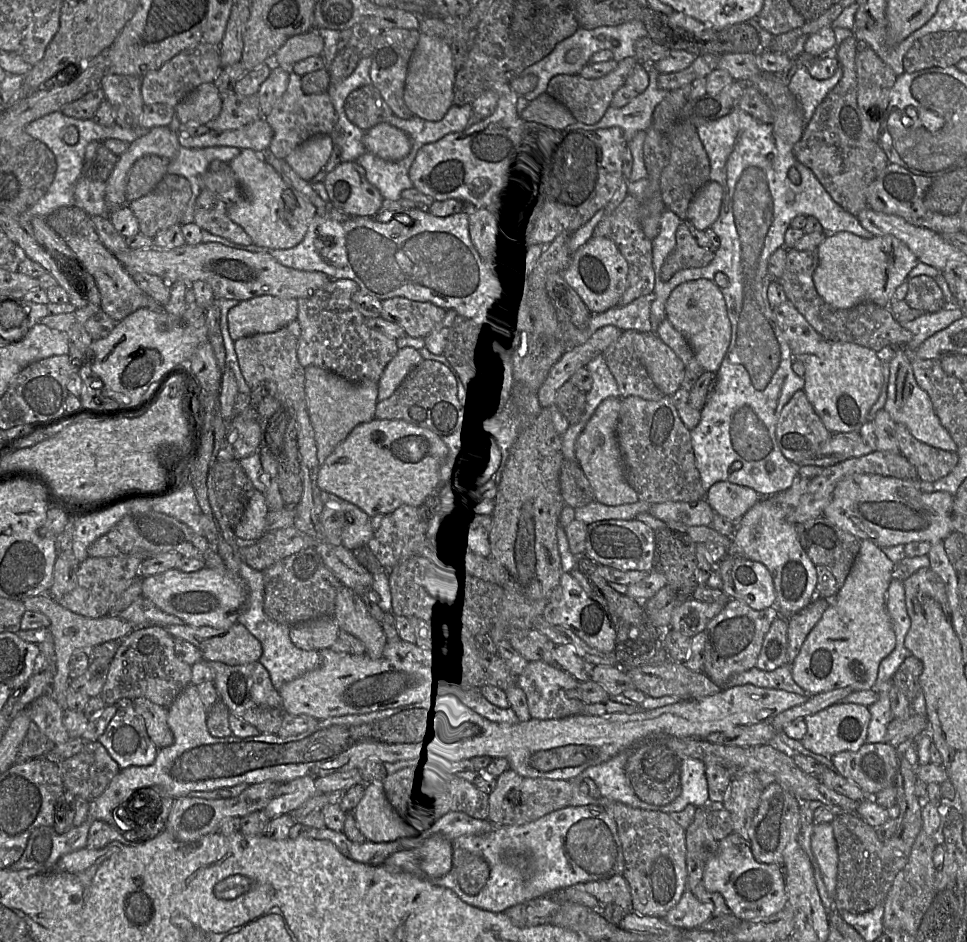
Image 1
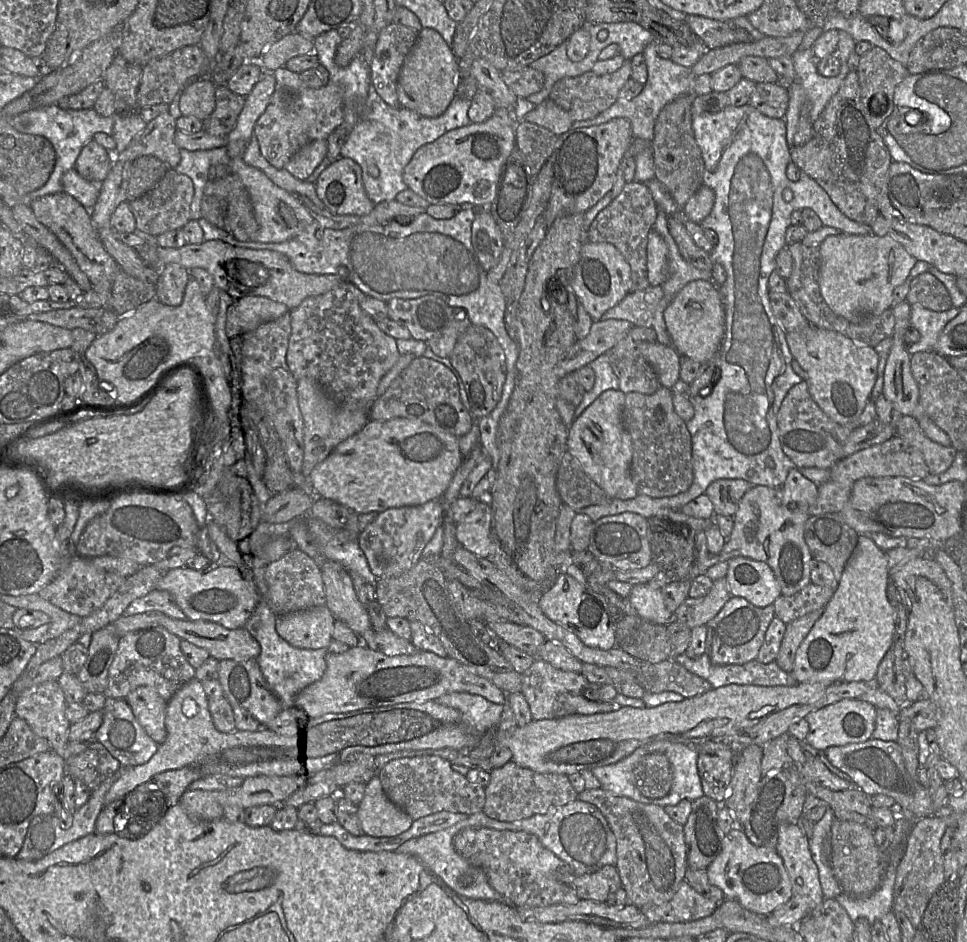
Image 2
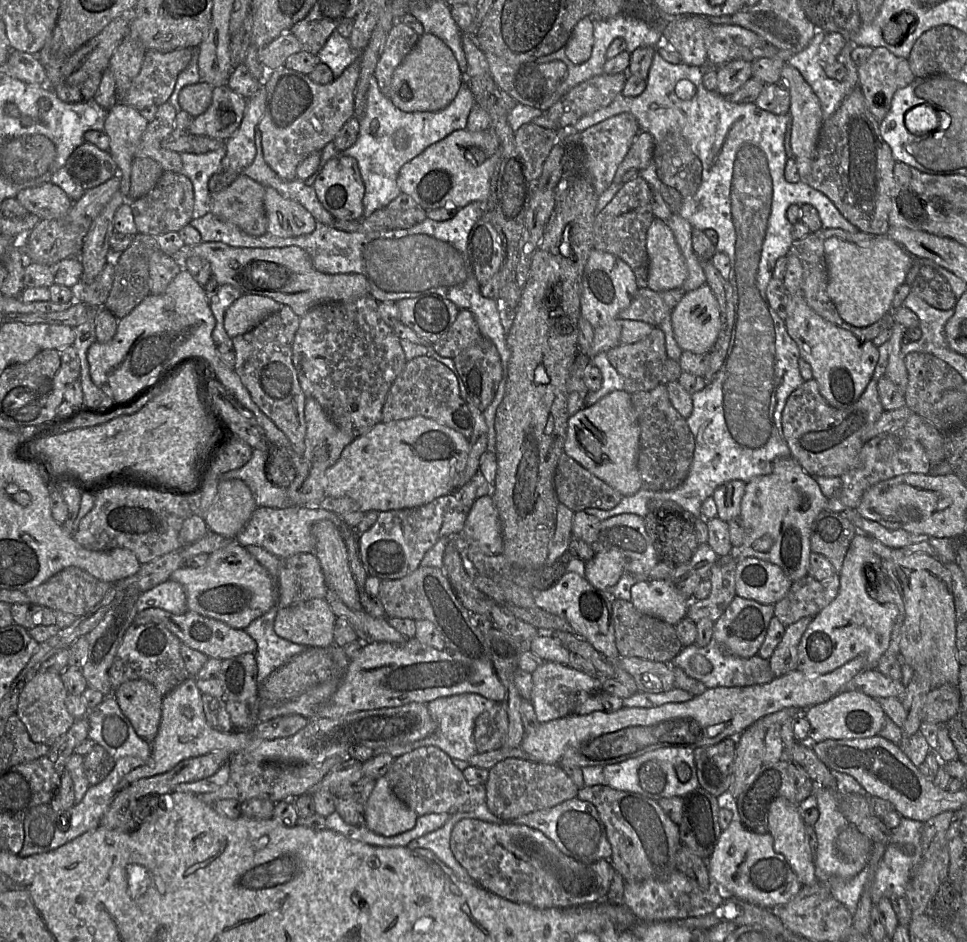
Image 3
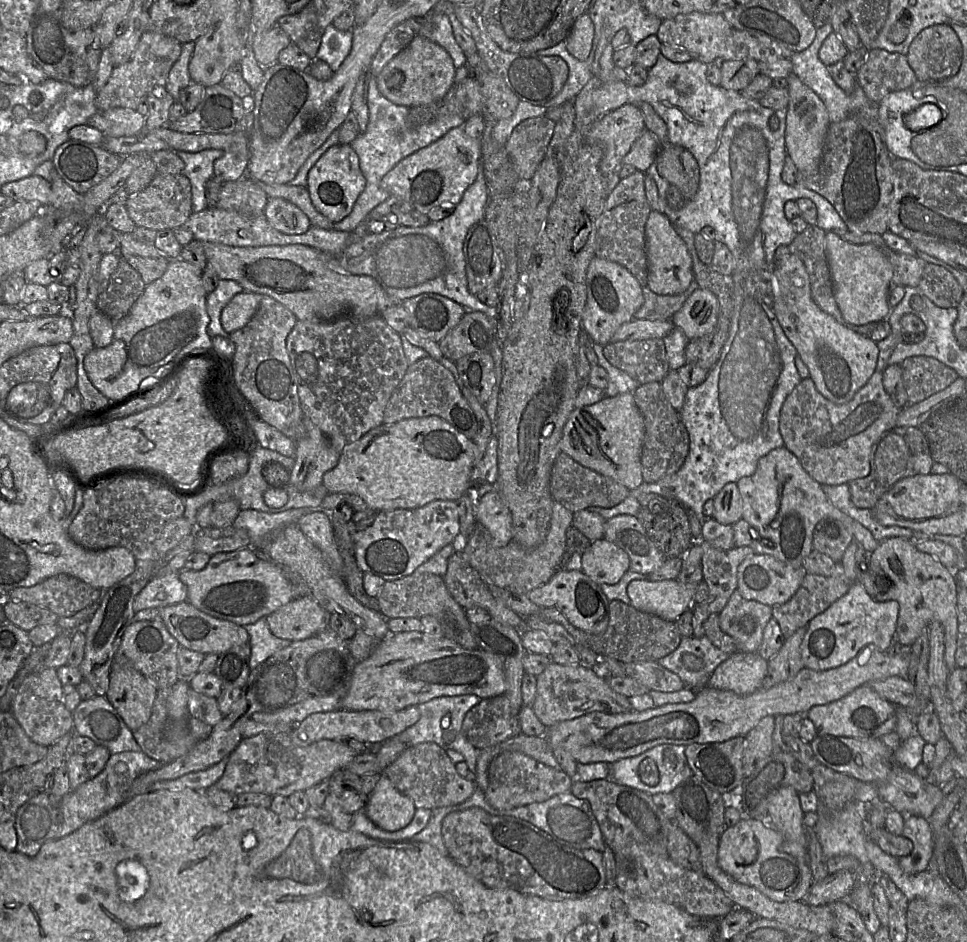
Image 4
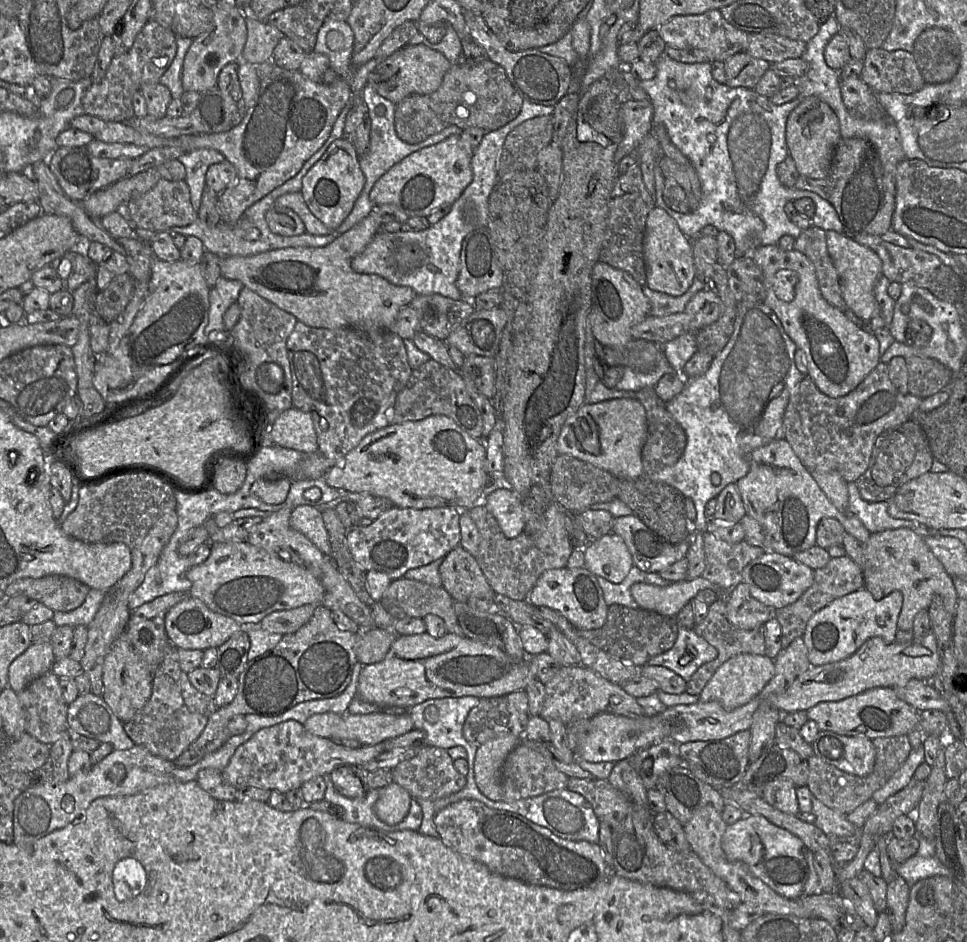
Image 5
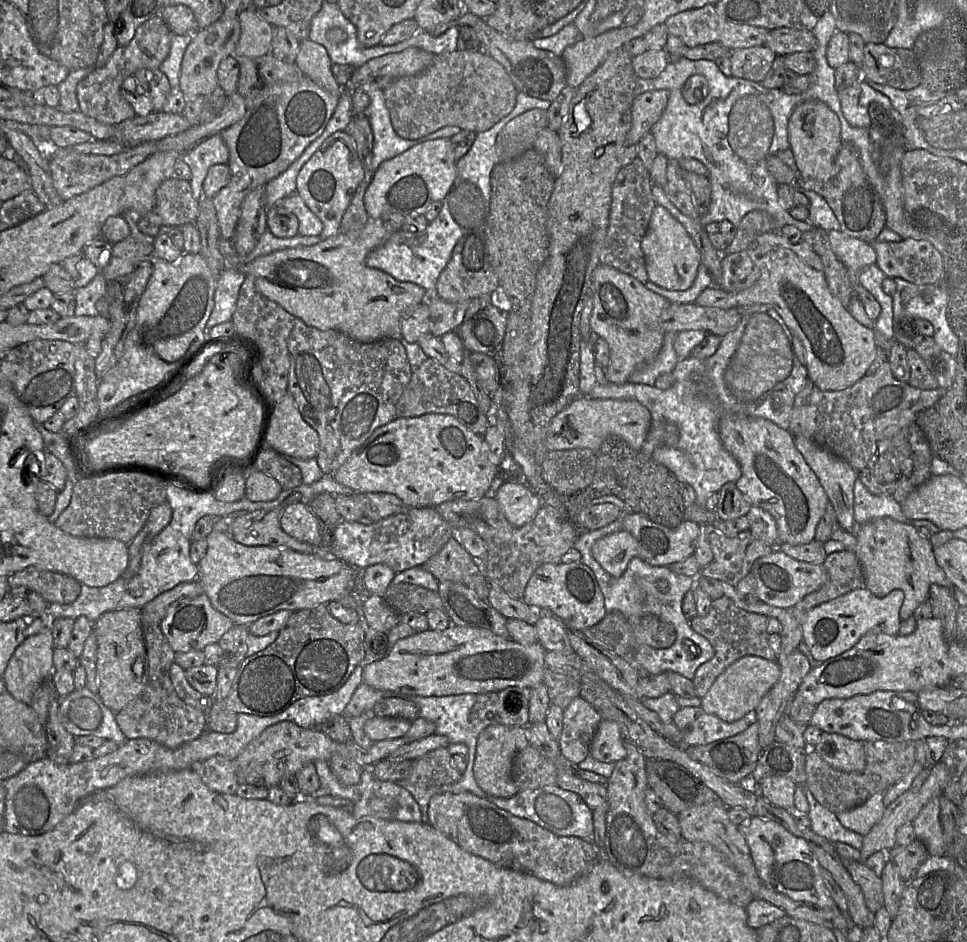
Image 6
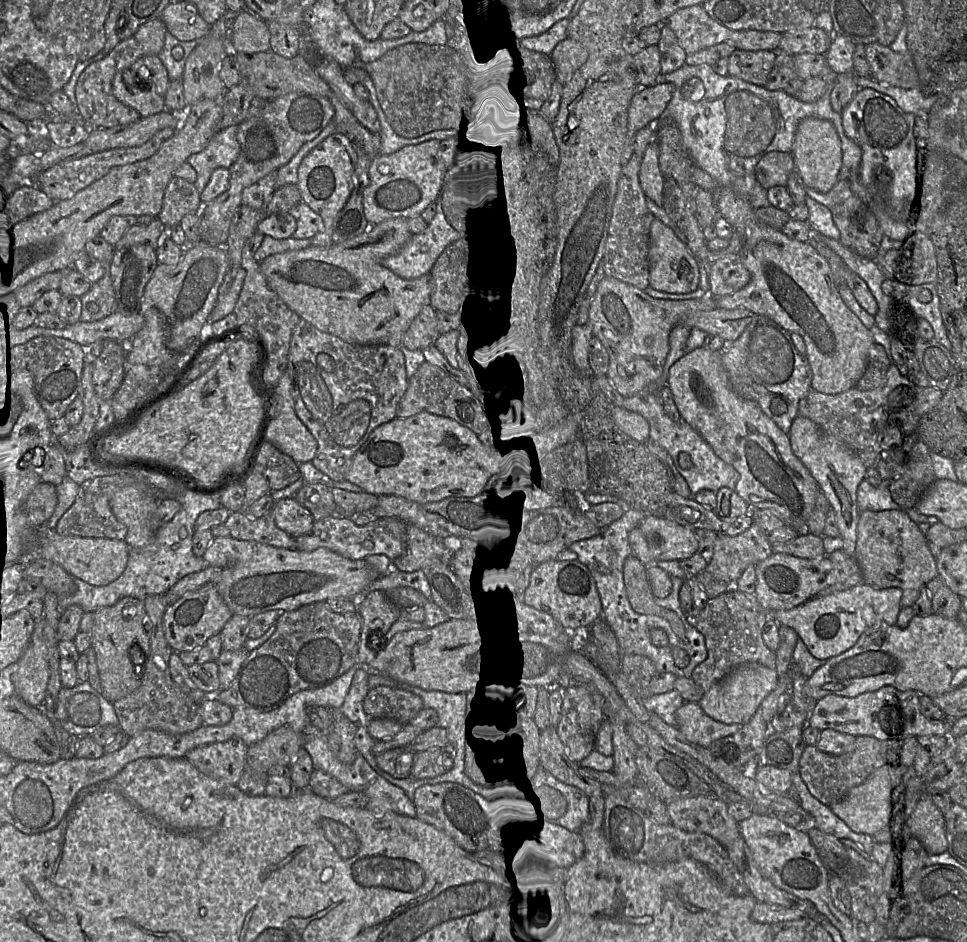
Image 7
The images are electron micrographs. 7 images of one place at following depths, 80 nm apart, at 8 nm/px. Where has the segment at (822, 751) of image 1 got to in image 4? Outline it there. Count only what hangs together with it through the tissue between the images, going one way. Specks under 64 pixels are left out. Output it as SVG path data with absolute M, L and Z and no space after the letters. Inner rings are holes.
M863 685L840 698L824 705L809 709L805 717L809 718L817 736L833 735L853 738L880 738L896 729L896 705L882 698L868 685Z

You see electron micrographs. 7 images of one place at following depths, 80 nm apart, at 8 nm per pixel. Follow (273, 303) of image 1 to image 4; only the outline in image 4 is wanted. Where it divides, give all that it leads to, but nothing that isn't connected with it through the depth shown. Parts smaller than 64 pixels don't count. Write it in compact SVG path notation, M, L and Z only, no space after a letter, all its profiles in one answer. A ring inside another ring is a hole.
M243 291L235 295L221 313L221 325L227 333L243 328L255 315L262 294Z

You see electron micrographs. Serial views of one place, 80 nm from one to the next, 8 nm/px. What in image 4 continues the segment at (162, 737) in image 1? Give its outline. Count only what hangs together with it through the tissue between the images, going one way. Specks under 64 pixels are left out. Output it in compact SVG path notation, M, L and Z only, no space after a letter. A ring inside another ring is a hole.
M112 664L105 694L125 724L136 730L150 719L157 687L129 664Z

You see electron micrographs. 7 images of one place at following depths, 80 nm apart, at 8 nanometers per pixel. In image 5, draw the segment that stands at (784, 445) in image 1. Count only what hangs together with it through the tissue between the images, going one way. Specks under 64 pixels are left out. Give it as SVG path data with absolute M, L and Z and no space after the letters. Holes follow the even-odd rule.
M883 362L856 389L837 398L821 392L806 376L786 407L785 439L809 471L835 471L847 483L855 482L868 468L875 439L912 419L922 400L910 393L900 393L889 379L888 364Z

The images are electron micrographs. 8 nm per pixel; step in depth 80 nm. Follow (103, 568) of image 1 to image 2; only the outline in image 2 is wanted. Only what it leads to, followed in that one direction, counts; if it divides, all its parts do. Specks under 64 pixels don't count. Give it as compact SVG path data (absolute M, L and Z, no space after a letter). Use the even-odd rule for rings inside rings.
M75 556L38 595L58 608L81 618L101 608L125 581L124 576L95 566L91 558Z

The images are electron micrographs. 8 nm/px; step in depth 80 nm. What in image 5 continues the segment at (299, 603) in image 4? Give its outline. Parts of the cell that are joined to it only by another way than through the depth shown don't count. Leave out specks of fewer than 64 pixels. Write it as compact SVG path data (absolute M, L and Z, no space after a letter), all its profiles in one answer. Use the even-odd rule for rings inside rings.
M306 604L294 609L273 612L264 617L259 625L270 633L294 633L310 620L317 605Z

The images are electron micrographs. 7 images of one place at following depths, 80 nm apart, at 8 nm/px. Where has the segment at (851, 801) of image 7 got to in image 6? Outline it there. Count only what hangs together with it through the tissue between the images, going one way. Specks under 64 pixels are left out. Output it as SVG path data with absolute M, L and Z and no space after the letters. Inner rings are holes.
M884 792L875 793L861 805L840 812L836 816L845 828L865 836L883 815L883 796Z

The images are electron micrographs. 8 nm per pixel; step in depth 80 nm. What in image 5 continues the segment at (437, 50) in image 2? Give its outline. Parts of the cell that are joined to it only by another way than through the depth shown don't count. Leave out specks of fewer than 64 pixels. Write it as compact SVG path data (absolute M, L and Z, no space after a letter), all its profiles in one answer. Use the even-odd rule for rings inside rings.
M424 44L406 45L377 61L367 76L367 84L381 96L396 104L409 95L430 94L437 90L451 65L452 63L441 52Z

